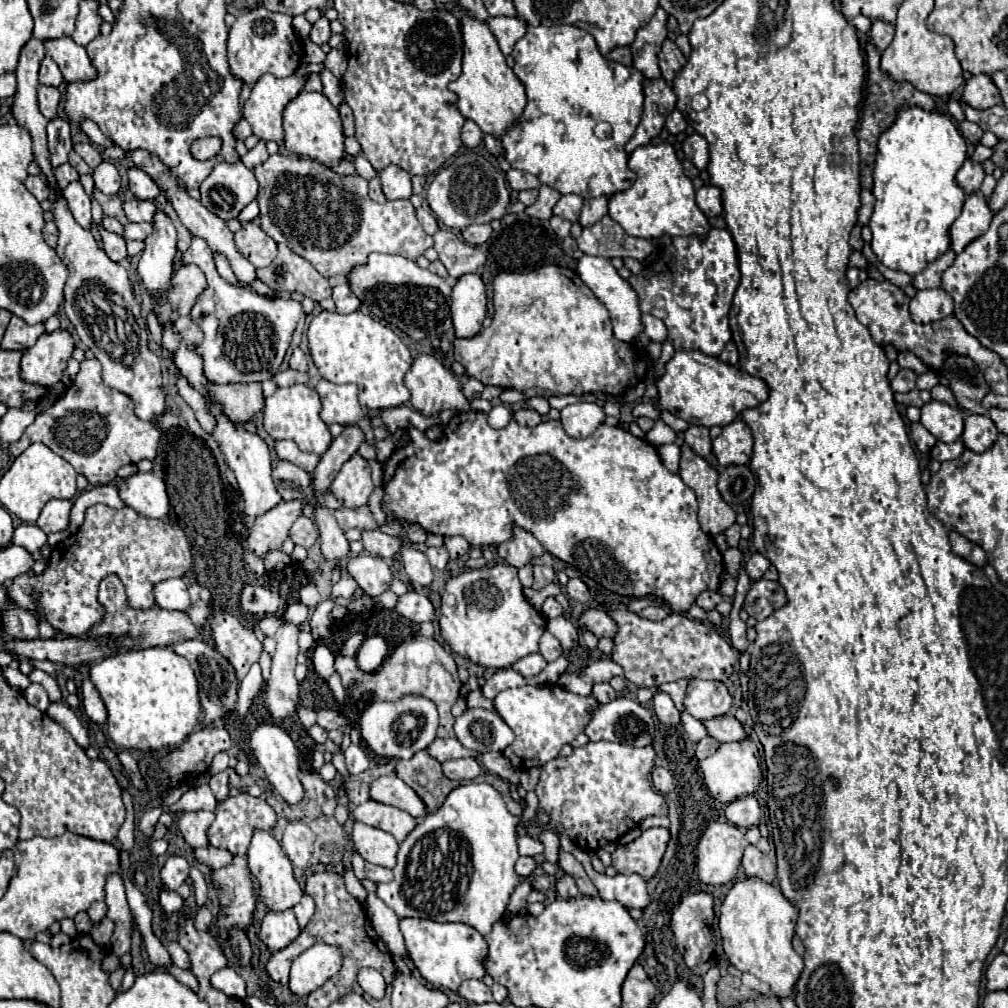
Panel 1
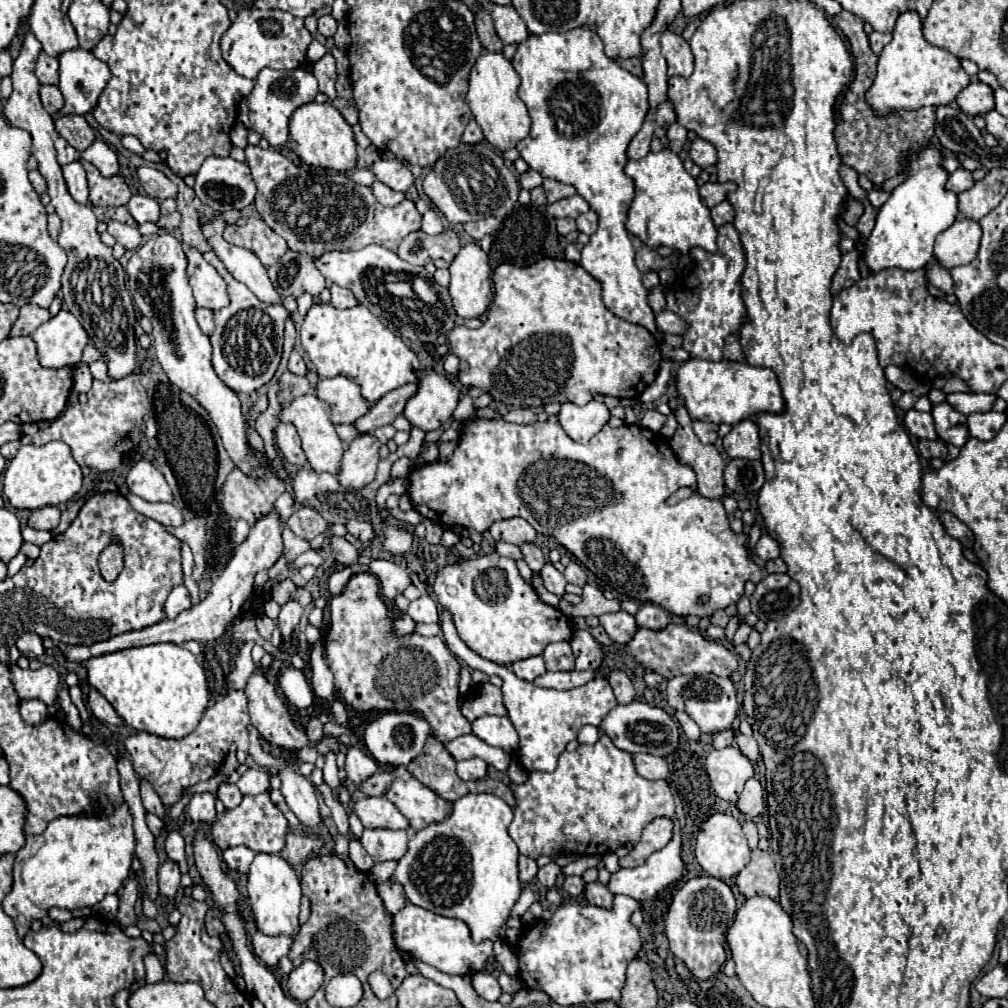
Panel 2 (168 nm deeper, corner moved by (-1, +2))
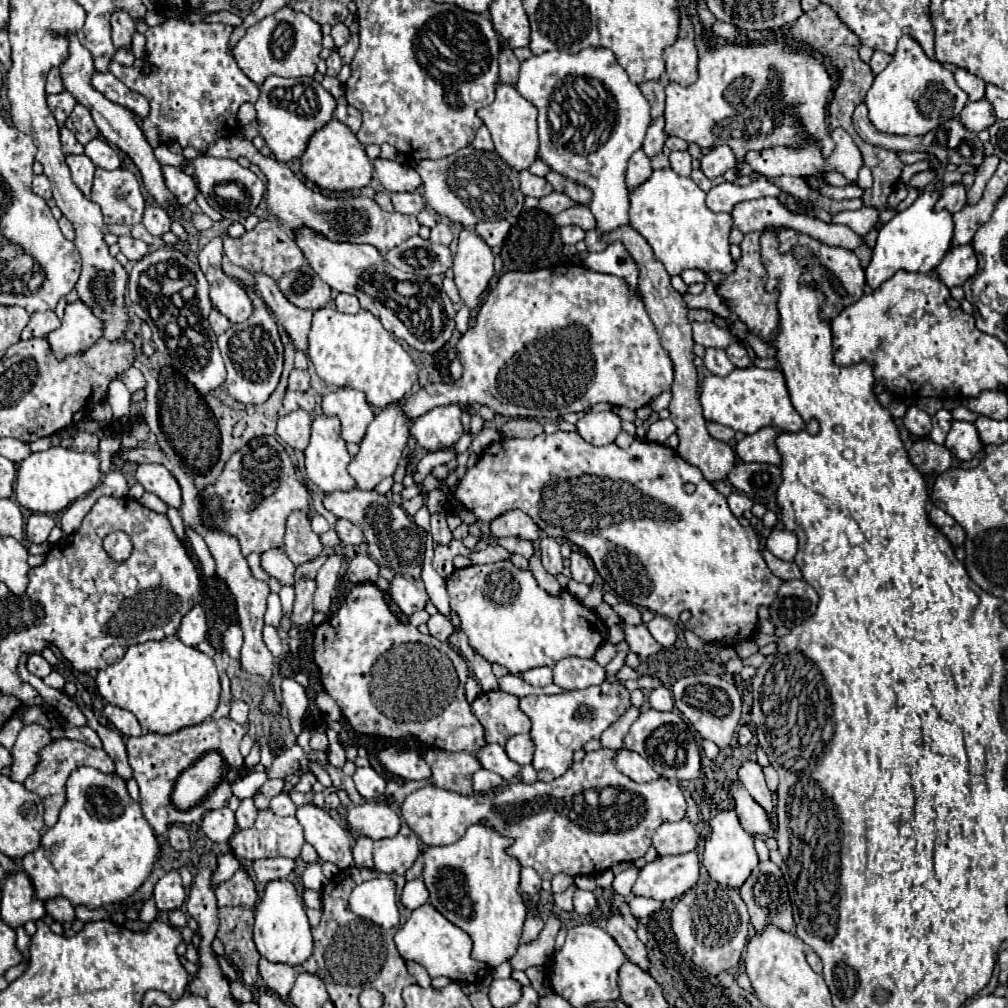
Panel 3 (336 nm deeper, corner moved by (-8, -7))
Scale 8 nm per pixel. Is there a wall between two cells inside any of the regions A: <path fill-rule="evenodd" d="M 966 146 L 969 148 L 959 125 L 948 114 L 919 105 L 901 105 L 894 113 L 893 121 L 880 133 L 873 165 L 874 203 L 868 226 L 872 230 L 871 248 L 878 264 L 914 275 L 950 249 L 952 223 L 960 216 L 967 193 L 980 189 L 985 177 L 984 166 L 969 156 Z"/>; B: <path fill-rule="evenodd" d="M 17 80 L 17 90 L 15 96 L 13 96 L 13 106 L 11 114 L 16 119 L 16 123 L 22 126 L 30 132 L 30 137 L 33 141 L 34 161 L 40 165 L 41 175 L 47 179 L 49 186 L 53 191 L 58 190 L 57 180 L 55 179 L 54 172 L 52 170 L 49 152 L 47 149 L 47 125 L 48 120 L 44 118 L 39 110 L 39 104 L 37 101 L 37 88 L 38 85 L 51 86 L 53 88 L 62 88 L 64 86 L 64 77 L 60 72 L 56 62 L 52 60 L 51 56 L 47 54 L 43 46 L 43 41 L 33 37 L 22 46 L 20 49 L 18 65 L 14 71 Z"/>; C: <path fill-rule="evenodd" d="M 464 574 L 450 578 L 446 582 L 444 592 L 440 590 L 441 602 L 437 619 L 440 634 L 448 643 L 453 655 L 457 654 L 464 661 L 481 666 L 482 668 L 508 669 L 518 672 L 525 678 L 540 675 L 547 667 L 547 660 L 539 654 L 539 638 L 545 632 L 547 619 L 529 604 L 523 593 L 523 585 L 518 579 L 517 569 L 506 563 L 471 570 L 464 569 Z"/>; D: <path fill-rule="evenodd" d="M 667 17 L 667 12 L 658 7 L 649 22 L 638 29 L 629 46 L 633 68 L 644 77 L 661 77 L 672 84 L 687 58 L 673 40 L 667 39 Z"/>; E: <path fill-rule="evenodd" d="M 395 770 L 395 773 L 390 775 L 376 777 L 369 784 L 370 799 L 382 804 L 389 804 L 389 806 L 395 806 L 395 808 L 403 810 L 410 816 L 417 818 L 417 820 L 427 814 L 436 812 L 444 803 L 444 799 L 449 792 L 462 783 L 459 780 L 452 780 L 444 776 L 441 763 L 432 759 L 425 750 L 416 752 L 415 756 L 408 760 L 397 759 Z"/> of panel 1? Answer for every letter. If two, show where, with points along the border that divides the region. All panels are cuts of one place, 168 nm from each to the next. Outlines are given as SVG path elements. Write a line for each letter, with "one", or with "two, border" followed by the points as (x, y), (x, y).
A: two, border (968, 156), (955, 173), (956, 182), (967, 192)
B: two, border (46, 52), (38, 68), (39, 84)
C: two, border (538, 652), (528, 653), (510, 666)
D: two, border (667, 39), (658, 48), (658, 67), (661, 76)
E: two, border (394, 773), (421, 799), (427, 813)

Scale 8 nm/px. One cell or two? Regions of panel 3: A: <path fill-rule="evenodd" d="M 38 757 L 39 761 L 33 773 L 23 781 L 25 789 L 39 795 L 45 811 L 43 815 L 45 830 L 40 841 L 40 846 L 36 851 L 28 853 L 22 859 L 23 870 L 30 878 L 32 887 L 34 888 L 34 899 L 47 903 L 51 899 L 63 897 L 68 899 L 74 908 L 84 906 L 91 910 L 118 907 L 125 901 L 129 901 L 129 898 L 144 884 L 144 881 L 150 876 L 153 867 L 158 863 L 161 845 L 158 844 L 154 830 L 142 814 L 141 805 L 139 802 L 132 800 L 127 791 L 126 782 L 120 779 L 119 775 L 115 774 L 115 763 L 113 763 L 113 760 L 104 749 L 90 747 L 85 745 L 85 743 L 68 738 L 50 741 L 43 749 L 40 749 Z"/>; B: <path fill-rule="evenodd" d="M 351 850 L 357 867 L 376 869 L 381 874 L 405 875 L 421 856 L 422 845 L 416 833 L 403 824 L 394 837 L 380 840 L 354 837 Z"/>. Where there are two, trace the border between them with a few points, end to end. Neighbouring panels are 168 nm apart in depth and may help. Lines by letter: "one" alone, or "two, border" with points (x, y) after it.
A: two, border (114, 774), (79, 766), (64, 783), (64, 803), (55, 823), (45, 828)
B: two, border (373, 840), (372, 854), (373, 868)

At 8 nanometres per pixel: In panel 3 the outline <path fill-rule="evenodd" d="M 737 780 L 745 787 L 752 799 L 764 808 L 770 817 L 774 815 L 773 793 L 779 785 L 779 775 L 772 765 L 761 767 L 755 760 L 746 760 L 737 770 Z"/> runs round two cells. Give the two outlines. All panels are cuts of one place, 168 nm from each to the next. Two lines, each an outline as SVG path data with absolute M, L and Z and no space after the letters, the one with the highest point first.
M746 760L737 770L737 780L745 787L752 799L764 808L770 817L774 815L775 802L773 791L770 791L762 772L761 766L755 760Z
M768 765L768 767L761 767L761 769L770 791L775 793L779 785L779 775L776 772L776 769L774 769L772 765Z

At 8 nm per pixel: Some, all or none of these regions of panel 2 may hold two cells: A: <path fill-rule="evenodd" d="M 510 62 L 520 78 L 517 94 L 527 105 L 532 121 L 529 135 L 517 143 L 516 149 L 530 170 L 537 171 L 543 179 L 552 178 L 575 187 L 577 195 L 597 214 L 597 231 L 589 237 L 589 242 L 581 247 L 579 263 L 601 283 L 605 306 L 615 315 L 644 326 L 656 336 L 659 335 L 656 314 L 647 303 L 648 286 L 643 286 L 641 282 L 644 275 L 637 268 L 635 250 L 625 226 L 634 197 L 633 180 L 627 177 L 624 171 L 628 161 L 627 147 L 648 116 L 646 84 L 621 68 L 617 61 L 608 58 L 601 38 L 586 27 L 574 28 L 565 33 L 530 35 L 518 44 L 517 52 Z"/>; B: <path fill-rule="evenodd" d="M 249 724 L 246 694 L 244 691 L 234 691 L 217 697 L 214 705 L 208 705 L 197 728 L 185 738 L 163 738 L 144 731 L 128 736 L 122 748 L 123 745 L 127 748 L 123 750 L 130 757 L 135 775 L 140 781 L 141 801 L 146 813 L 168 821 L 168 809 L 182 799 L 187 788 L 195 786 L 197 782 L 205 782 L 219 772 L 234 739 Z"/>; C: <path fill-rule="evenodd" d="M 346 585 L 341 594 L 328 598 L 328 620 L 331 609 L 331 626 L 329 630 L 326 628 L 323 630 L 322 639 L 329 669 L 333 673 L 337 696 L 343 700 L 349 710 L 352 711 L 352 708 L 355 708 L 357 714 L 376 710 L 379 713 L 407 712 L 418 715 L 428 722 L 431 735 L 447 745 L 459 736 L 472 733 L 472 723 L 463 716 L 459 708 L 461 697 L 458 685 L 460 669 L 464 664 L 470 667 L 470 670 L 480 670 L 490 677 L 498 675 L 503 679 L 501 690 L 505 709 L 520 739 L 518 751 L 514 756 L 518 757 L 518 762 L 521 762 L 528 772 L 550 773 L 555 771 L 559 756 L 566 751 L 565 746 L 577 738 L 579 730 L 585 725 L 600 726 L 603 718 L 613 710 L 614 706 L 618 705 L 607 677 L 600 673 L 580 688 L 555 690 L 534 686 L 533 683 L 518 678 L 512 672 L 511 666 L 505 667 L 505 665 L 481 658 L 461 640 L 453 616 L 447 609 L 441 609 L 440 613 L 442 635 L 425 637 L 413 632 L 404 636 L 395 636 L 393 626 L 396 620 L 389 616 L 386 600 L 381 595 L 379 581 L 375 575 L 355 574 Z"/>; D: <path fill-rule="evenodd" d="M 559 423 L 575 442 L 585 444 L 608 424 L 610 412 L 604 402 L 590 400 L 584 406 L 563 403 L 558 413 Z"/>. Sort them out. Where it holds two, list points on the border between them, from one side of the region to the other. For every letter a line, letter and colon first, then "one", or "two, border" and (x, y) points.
A: one
B: two, border (140, 781), (144, 779), (150, 785), (167, 809)
C: two, border (442, 635), (444, 643), (461, 664)
D: one

